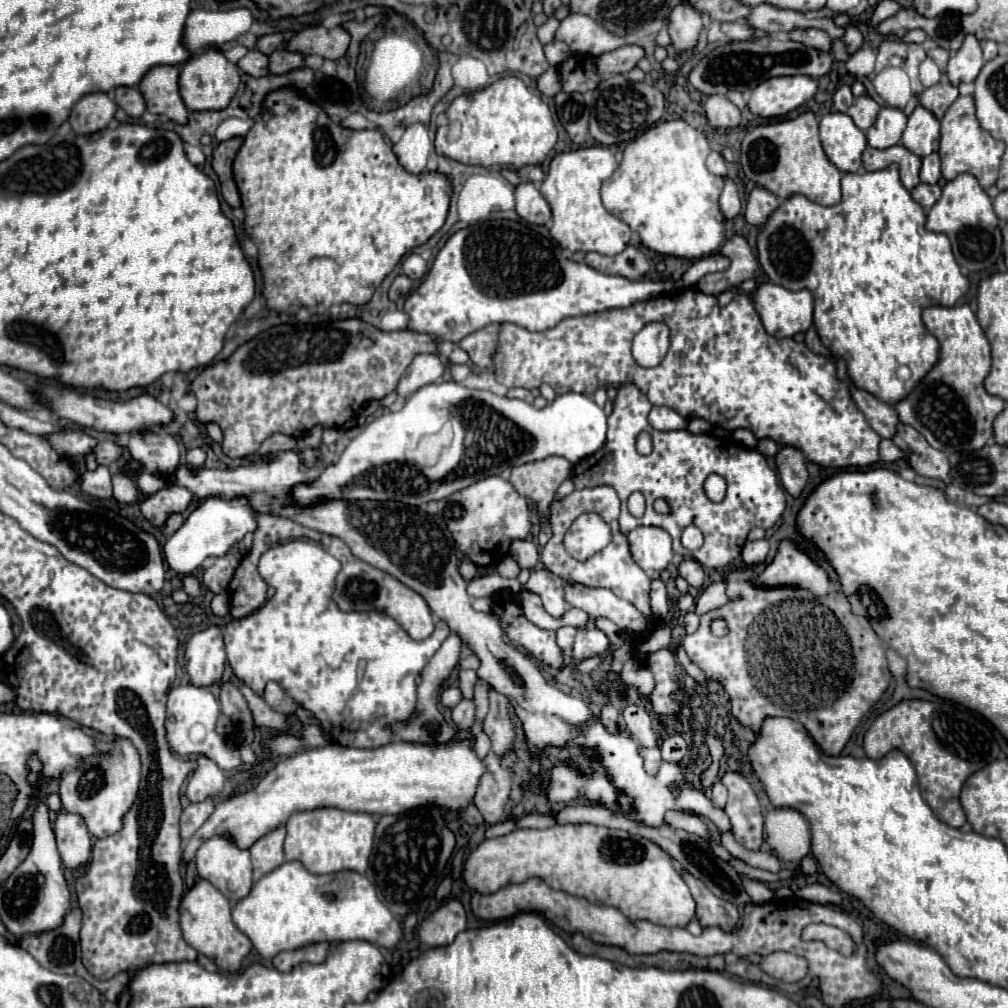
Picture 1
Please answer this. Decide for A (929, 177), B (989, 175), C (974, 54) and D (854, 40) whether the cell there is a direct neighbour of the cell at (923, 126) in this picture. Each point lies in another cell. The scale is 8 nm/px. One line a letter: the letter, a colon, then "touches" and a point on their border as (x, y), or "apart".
A: touches (929, 153)
B: touches (939, 135)
C: apart
D: apart

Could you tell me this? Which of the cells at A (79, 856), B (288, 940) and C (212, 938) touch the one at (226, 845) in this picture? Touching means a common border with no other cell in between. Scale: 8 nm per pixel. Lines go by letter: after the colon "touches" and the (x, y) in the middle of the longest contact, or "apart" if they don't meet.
A: apart
B: touches (246, 894)
C: touches (216, 889)

